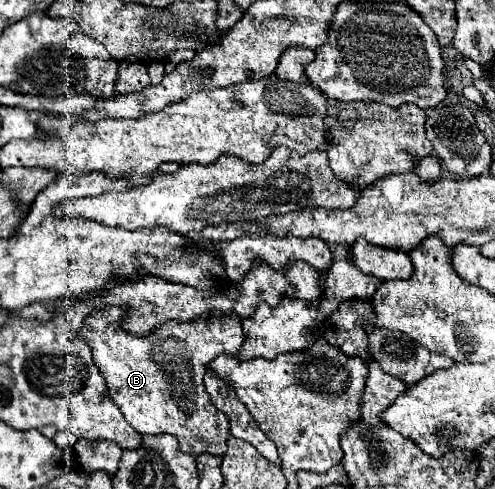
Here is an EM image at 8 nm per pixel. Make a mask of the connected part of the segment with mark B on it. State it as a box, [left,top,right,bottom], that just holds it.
[83,308,243,456]

